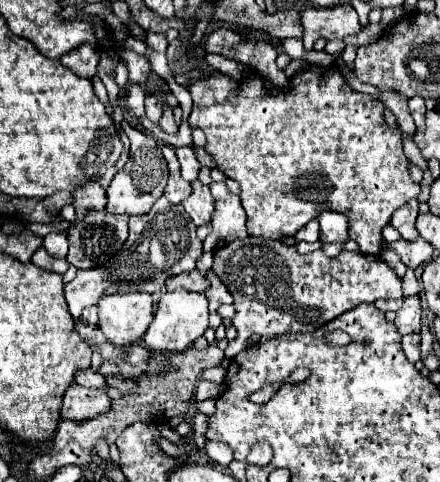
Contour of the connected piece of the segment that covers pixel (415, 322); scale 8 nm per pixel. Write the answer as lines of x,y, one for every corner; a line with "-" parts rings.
406,296
402,308
396,312
396,320
394,326
396,330
404,336
404,334
412,334
412,332
420,332
420,296

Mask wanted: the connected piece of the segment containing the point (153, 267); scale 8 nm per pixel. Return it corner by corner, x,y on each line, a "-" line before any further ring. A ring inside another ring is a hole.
156,200
152,210
144,216
130,218
130,234
110,264
102,268
78,270
76,278
64,286
64,296
74,320
82,314
84,308
94,306
100,296
116,294
116,292
160,292
164,290
164,282
168,276
176,276
180,272
192,272
196,268
196,260
202,254
202,242
196,238
196,226
190,216
182,208
182,204
172,204
164,200

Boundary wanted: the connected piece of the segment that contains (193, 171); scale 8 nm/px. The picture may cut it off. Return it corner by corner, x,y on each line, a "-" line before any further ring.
176,148
176,156
178,156
178,162
182,166
182,176
186,182
194,182
198,180
198,170
200,170
200,164
192,152
192,148

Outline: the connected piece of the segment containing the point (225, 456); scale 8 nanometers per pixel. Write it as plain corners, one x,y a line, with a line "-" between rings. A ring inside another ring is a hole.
208,442
204,448
206,448
210,460
216,462
216,464
220,464
220,466
228,466
228,464
234,460
234,456
232,456
232,448
228,448
228,444

